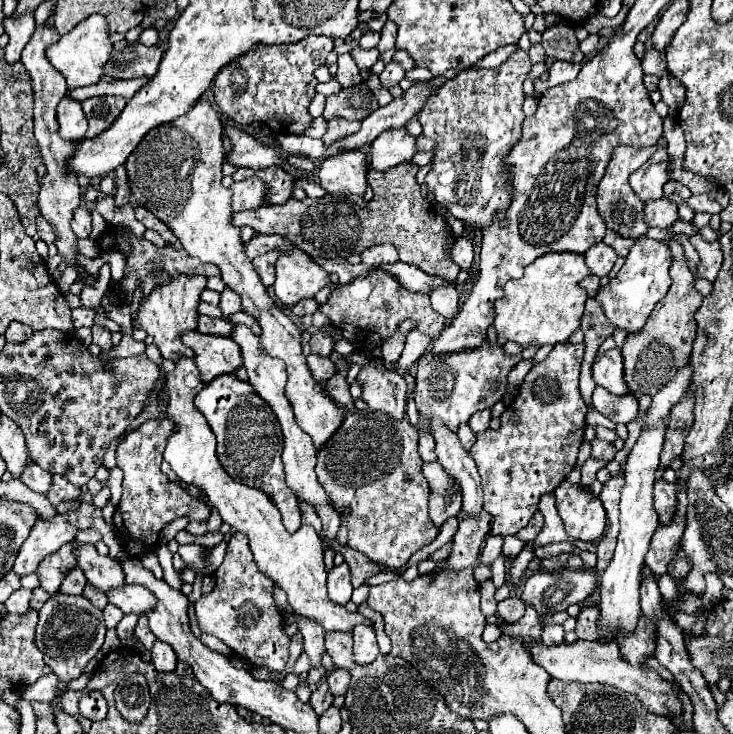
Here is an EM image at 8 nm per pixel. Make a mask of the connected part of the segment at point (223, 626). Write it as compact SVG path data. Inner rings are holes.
M235 532L231 536L227 556L215 570L215 590L197 600L195 614L201 632L215 634L237 656L247 658L253 666L265 666L277 672L285 668L289 658L289 638L281 628L281 612L273 602L273 580L265 578L257 568L245 534Z

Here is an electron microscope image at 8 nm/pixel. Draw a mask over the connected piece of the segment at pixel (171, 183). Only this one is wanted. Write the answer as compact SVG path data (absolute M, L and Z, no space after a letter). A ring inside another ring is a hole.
M199 100L197 106L193 106L175 122L151 130L125 162L131 194L139 206L147 208L169 226L169 230L177 236L181 246L191 256L199 258L203 264L215 264L221 270L225 286L239 294L243 312L251 314L261 326L261 346L269 356L281 358L287 366L289 380L285 386L285 396L295 410L299 428L305 430L313 438L317 450L321 450L321 446L337 432L337 428L345 420L345 410L337 406L333 398L325 394L323 386L313 380L307 360L301 352L299 326L275 306L259 274L253 270L251 258L247 258L245 254L241 230L231 222L233 190L221 184L221 132L223 124L219 120L219 114L209 102L203 100Z

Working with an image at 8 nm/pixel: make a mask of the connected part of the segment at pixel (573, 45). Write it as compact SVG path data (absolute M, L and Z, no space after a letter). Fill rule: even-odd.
M555 24L543 32L545 54L553 60L569 60L569 62L581 62L581 50L579 40L575 38L575 32L569 24Z

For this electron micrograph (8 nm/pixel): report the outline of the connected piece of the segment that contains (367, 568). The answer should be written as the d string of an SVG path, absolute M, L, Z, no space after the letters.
M333 540L329 544L335 552L343 554L345 562L351 566L351 574L353 574L353 586L359 588L367 578L371 578L371 574L379 574L383 572L385 566L377 564L377 562L371 562L365 554L361 554L359 550L353 550L351 546L341 546L337 540Z

